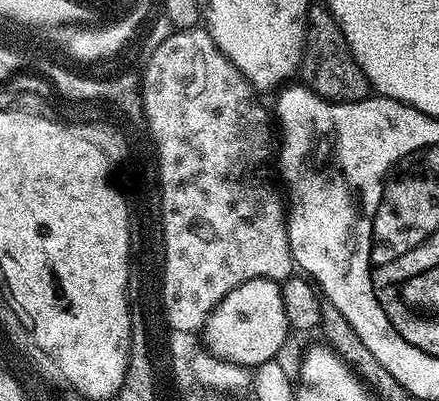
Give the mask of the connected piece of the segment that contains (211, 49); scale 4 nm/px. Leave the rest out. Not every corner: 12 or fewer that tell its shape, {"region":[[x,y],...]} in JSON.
{"region":[[197,25],[158,49],[175,327],[295,274],[272,115]]}

